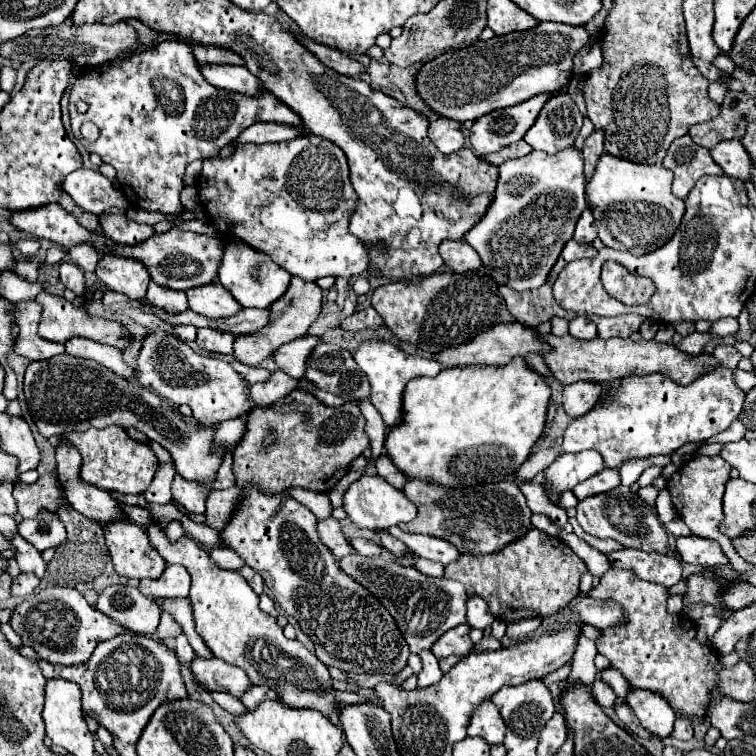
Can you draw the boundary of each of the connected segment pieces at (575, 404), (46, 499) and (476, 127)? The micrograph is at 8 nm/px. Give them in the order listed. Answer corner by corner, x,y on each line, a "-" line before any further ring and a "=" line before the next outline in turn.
575,381
571,385
565,385
563,407
569,417
579,417
595,407
601,393
603,393
603,383
=
41,475
35,483
25,485
17,483
13,497
17,501
17,511
23,519
35,517
39,509
57,509
57,501
63,497
63,487
57,481
57,477
=
539,93
519,105
513,105
511,109
499,109
477,119
469,131
473,151
483,157
485,153
501,151
503,147
521,141
551,95
553,93

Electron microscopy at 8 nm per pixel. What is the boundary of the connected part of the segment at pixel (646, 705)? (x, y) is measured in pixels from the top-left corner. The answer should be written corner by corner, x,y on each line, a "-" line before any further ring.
631,687
625,703
635,711
637,719
641,721
641,725
645,729
649,729
659,739
669,737
677,717
673,713
671,705
661,695
647,691
647,689

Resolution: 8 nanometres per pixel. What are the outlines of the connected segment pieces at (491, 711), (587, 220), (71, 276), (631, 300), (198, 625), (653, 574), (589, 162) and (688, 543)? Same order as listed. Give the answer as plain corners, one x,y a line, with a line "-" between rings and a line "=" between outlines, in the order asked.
485,699
479,703
479,707
473,711
469,719
467,733
471,737
483,737
489,745
503,745
507,725
501,719
499,709
493,705
491,699
=
585,209
583,215
579,217
577,221
577,227
575,227
575,235
573,239
577,243
593,243
593,239
597,237
597,229
593,225
593,217
591,217
591,211
=
61,263
61,283
71,289
77,297
81,297
85,293
85,277
83,277
83,271
73,265
73,263
=
605,261
601,269
601,281
607,293
627,305
639,305
647,303
647,299
653,295
655,285
647,277
639,277
629,273
621,263
617,261
=
151,521
147,525
147,535
151,547
171,565
183,565
191,575
189,601
193,607
195,631
203,637
211,653
231,665
241,667
253,685
267,685
279,693
279,699
291,707
319,709
331,721
337,721
337,701
333,695
333,685
327,673
327,667
307,651
297,639
291,641
283,635
283,629
277,625
277,619
259,609
259,597
247,585
239,571
221,569
211,561
209,551
201,543
183,535
177,541
169,541
165,529
=
619,549
609,555
613,567
633,569
645,581
661,583
669,589
682,579
682,563
673,555
647,553
641,549
=
595,129
589,137
585,137
585,145
583,145
583,159
585,159
585,177
591,177
595,165
597,165
597,157
601,157
603,153
603,131
=
697,535
679,537
677,539
677,553
681,561
699,565
699,567
713,567
713,565
727,565
729,559
721,551
721,547
713,539
703,539

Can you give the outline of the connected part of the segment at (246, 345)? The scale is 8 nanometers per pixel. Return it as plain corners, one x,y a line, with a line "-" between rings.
293,277
291,285
287,289
287,293
277,301
277,305
271,307
271,319
269,325
263,327
261,331
253,333
253,335
239,335
235,339
235,357
247,365
259,365
263,359
271,357
271,353
287,343
293,341
295,337
303,337
307,335
309,325
319,317
321,313
321,301
323,301
323,293
319,289
317,283
313,281
303,281
301,277

